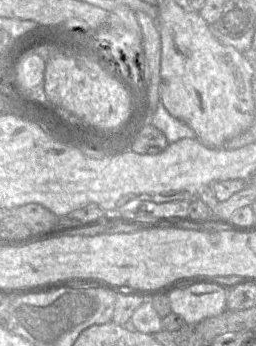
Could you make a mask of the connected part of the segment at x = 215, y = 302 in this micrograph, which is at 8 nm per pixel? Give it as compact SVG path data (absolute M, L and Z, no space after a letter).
M195 284L170 293L172 312L181 316L186 324L197 324L205 318L221 314L227 309L227 294L213 284Z

